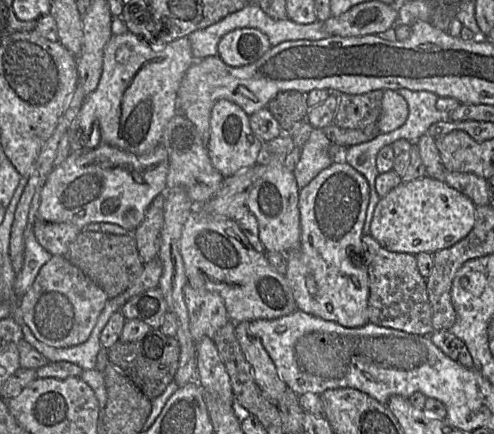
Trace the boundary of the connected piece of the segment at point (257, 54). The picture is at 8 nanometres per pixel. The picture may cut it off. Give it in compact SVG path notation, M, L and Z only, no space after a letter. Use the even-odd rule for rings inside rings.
M237 28L220 39L218 56L228 66L242 67L257 61L270 48L268 36L260 30Z

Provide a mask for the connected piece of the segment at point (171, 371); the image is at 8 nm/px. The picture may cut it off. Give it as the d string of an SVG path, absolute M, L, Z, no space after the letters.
M152 329L136 341L117 341L108 349L108 360L109 364L125 374L148 399L154 400L175 379L180 361L180 345L176 336L170 337L160 329Z

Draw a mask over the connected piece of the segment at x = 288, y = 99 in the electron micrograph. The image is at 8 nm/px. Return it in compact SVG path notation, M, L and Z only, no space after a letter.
M296 90L279 92L267 104L266 108L280 125L282 133L290 130L306 119L310 109L307 93Z

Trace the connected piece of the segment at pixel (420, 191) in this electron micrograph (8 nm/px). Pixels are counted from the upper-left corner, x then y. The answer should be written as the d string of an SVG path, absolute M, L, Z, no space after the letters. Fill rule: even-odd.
M425 175L410 182L402 182L380 197L373 213L369 234L383 248L391 252L413 255L421 252L434 254L439 250L453 246L471 231L475 222L475 207L468 197L445 182Z

